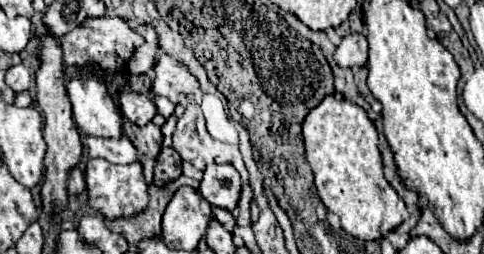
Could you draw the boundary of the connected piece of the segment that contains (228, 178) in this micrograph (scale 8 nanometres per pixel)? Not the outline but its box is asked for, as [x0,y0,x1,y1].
[200,165,242,211]

